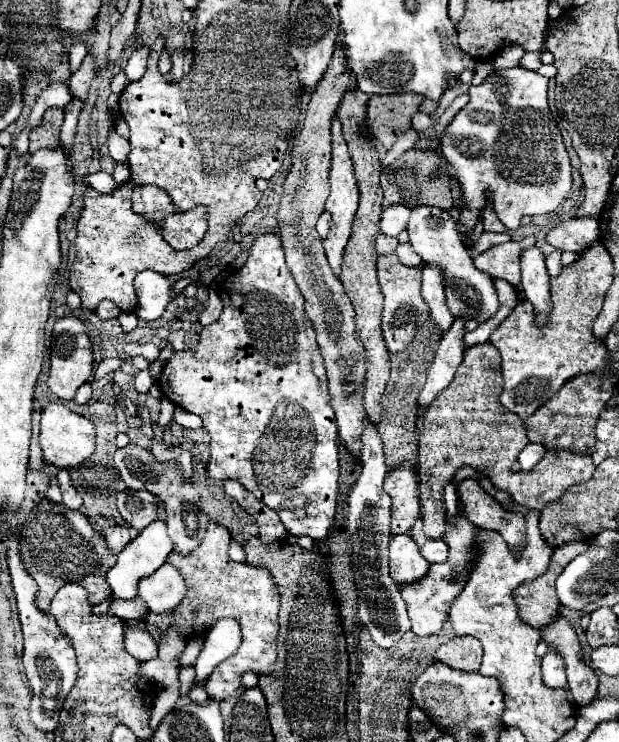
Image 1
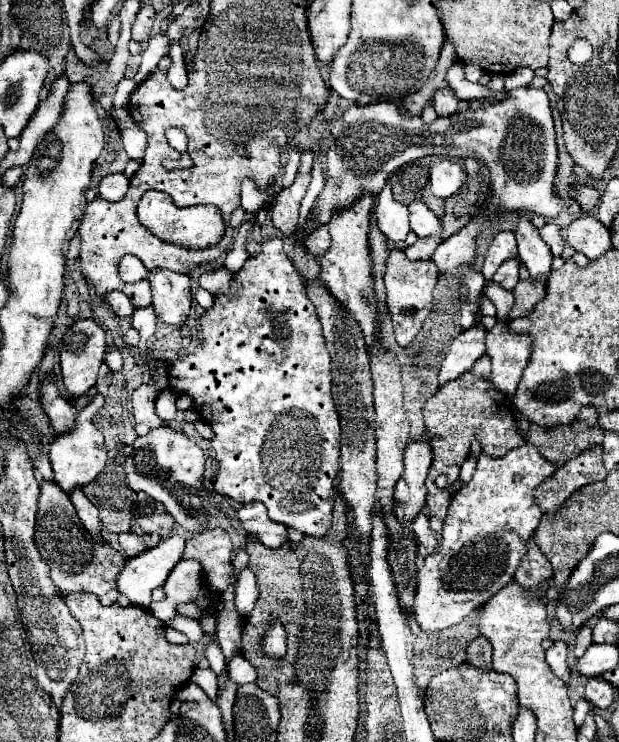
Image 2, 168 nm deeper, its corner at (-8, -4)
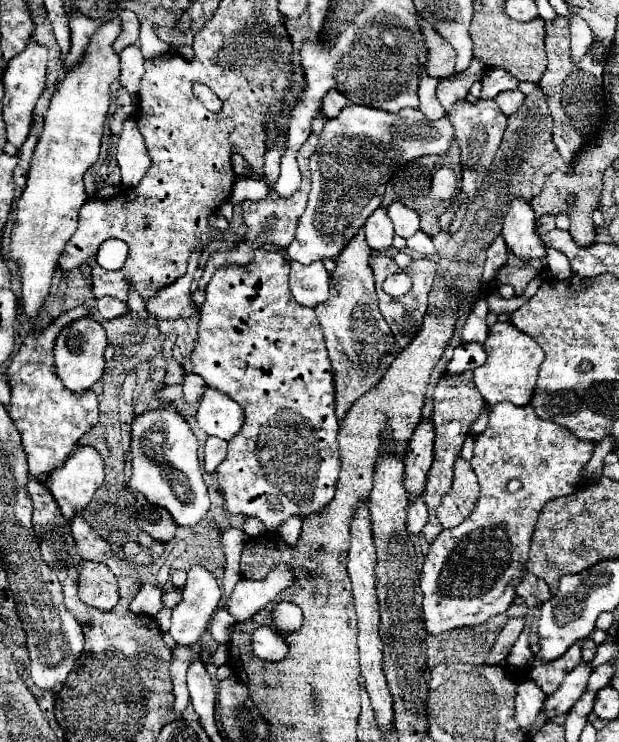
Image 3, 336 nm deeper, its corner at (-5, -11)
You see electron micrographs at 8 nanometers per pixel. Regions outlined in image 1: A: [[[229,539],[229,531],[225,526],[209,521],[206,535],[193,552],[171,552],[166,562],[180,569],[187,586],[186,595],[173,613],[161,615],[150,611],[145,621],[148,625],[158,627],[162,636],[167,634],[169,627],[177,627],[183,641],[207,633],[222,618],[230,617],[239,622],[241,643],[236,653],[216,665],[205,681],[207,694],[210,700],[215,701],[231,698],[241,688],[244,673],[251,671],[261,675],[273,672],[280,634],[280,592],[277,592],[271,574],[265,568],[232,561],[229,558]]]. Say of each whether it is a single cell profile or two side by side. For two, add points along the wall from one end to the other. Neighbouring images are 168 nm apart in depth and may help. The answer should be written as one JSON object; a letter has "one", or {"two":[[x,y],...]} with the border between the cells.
{"A":"one"}

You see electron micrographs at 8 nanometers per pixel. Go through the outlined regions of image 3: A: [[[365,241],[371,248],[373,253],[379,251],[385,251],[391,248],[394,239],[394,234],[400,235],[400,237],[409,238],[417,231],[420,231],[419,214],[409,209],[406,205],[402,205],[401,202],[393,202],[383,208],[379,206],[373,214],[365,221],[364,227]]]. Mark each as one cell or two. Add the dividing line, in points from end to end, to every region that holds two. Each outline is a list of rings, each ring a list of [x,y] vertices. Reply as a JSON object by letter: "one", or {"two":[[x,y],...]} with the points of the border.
{"A":{"two":[[385,208],[384,210],[392,223],[394,233]]}}

